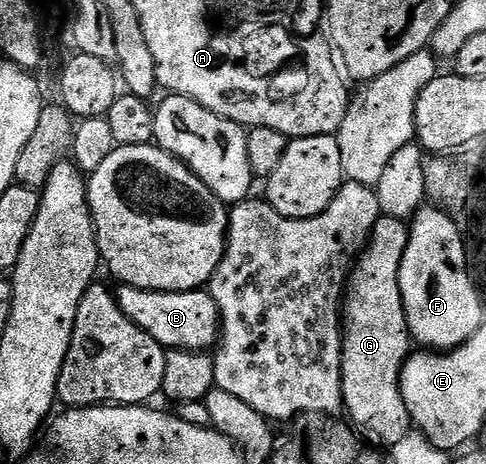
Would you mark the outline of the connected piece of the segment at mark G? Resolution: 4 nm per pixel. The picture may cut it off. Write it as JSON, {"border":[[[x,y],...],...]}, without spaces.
{"border":[[[378,222],[369,245],[362,250],[349,275],[343,299],[341,379],[344,409],[353,417],[356,433],[373,448],[392,448],[414,429],[401,391],[401,370],[411,353],[411,335],[399,288],[399,268],[408,239],[408,225]]]}

